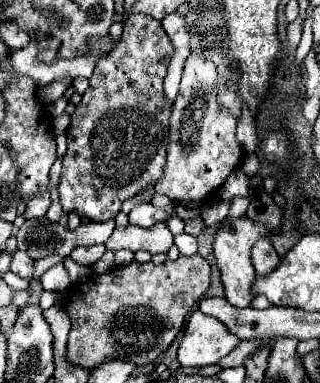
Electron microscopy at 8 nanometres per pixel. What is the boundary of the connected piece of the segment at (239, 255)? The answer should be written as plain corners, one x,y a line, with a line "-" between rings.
247,217
241,219
225,219
221,223
221,229
215,237
213,243
213,251
215,251
215,259
217,265
221,269
221,279
223,279
223,287
225,287
225,297
229,299
229,303
233,303
235,307
249,307
253,295
251,295
251,283
255,279
255,269
251,265
251,247
253,243
267,235
265,229
259,223
253,223

